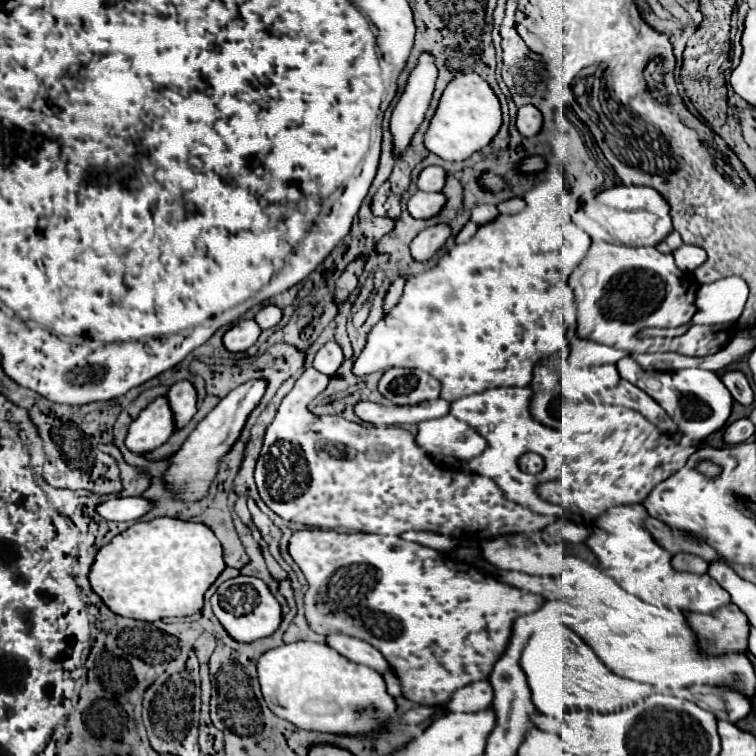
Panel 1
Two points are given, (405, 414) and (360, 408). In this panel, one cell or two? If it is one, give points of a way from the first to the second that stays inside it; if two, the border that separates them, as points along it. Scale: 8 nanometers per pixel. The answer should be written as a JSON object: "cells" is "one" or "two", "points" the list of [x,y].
{"cells":"one","points":[[383,411]]}

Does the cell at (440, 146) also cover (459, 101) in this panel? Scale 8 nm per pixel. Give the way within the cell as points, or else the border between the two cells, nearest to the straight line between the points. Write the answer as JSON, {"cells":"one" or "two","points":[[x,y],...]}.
{"cells":"one","points":[[442,145]]}

